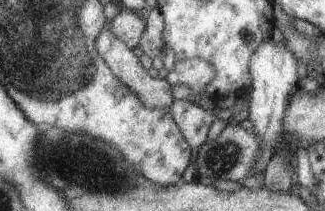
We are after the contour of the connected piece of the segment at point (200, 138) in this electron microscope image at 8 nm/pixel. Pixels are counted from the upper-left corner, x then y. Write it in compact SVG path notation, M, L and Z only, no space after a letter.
M189 99L177 100L172 103L170 106L172 117L175 118L176 125L180 127L190 148L197 150L207 141L210 127L217 119L217 108L206 111Z

